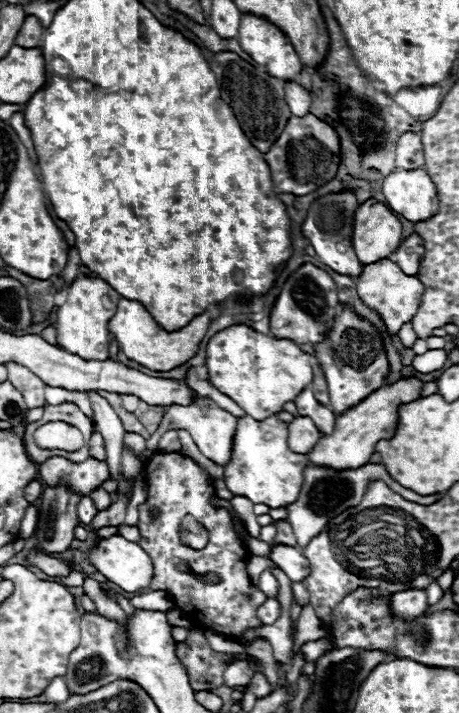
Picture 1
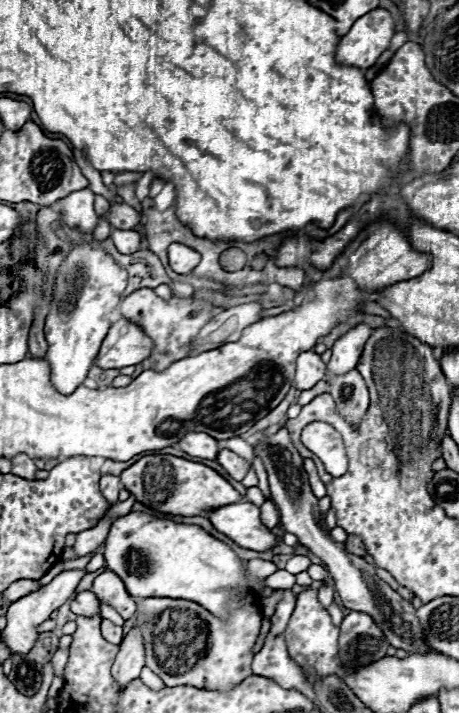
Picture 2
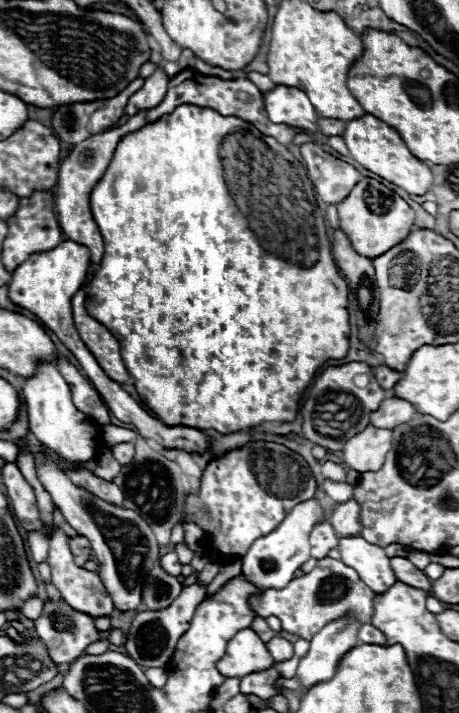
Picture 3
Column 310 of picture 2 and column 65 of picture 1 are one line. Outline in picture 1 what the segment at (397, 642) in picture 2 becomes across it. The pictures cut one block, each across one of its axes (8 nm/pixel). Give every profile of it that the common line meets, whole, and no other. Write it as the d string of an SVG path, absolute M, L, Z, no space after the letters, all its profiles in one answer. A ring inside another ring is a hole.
M44 486L42 502L38 506L38 548L46 554L66 552L74 540L74 528L78 522L76 506L82 494L72 494L70 490L58 486Z

